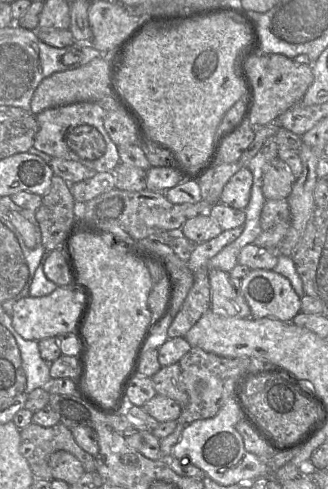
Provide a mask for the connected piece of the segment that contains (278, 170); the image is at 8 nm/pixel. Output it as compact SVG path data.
M276 157L268 165L262 179L262 193L266 201L287 199L295 180L288 165Z

